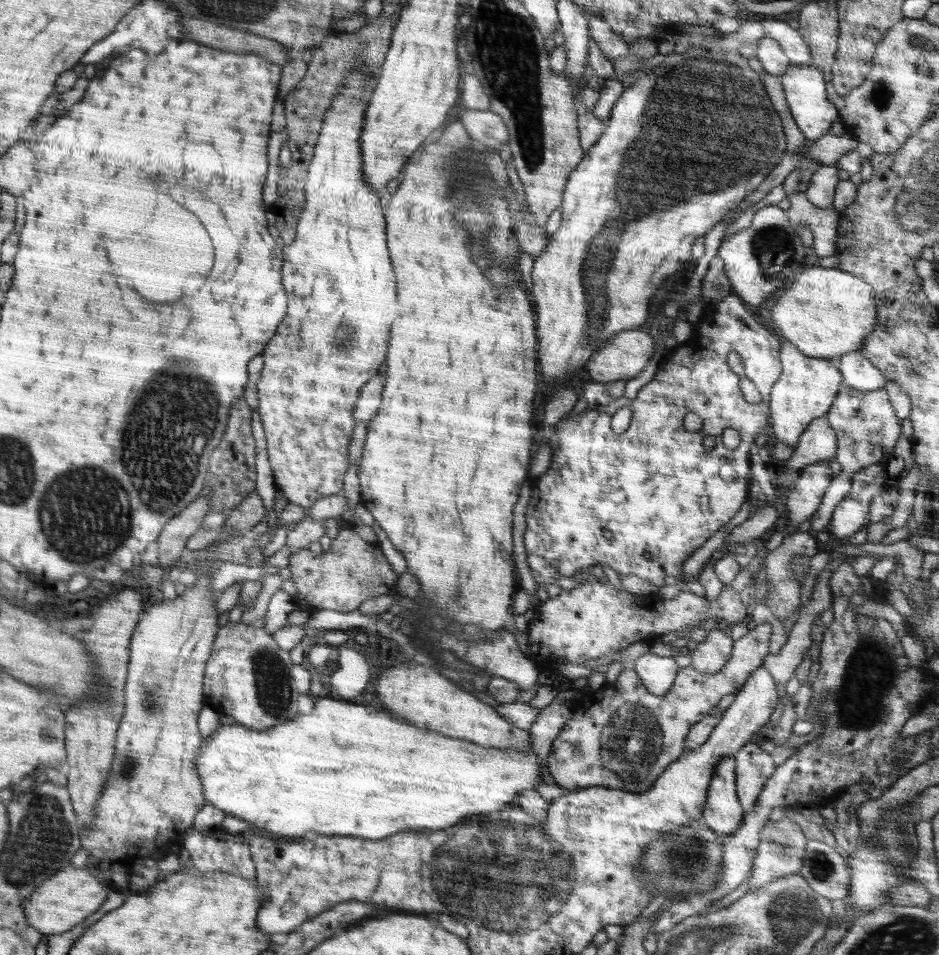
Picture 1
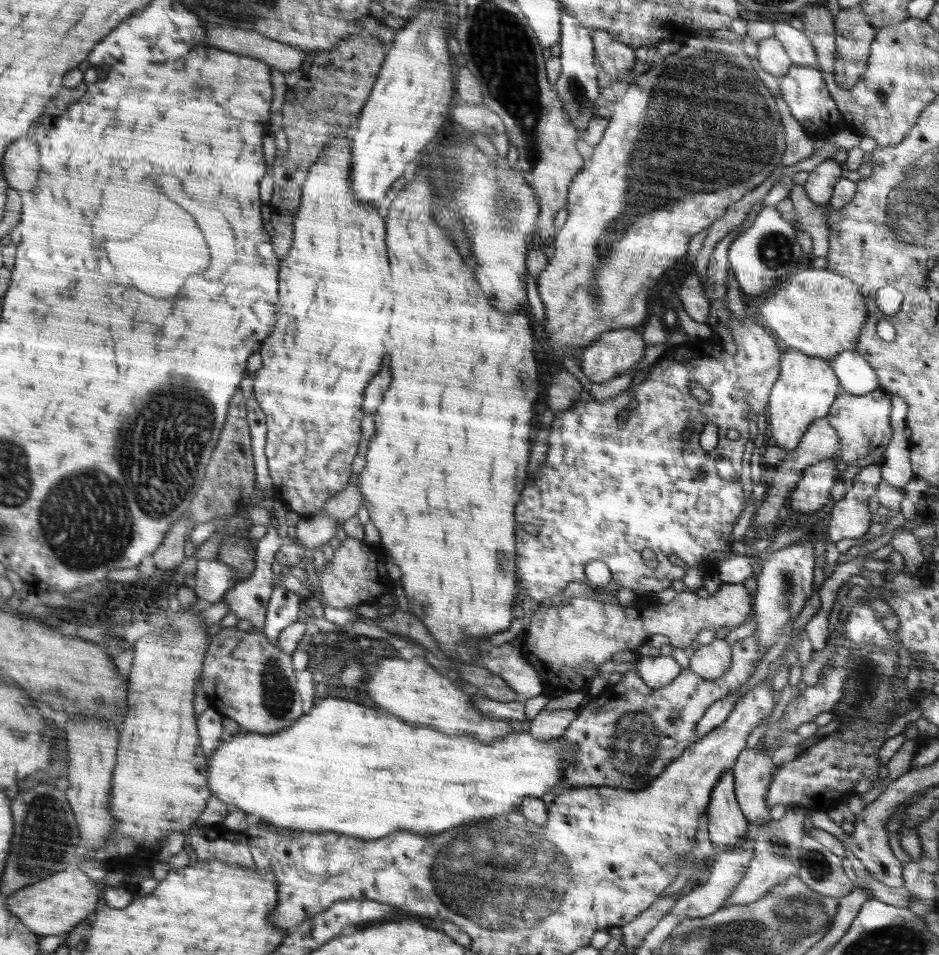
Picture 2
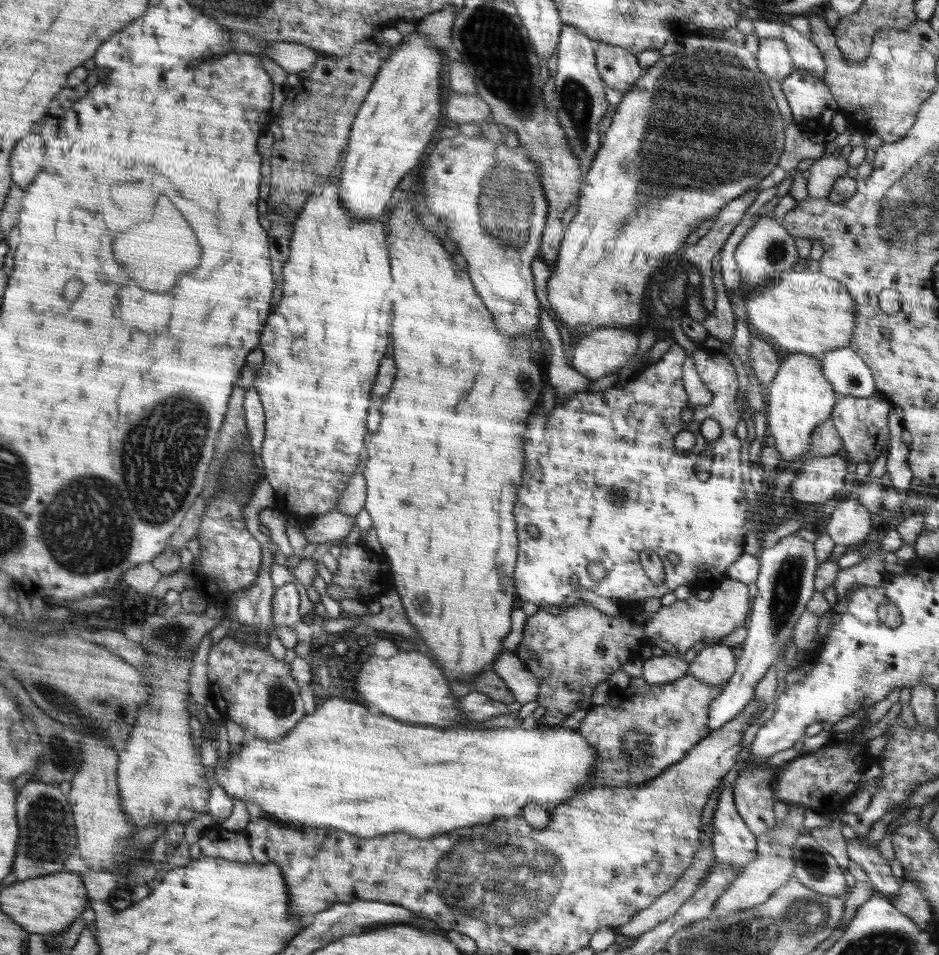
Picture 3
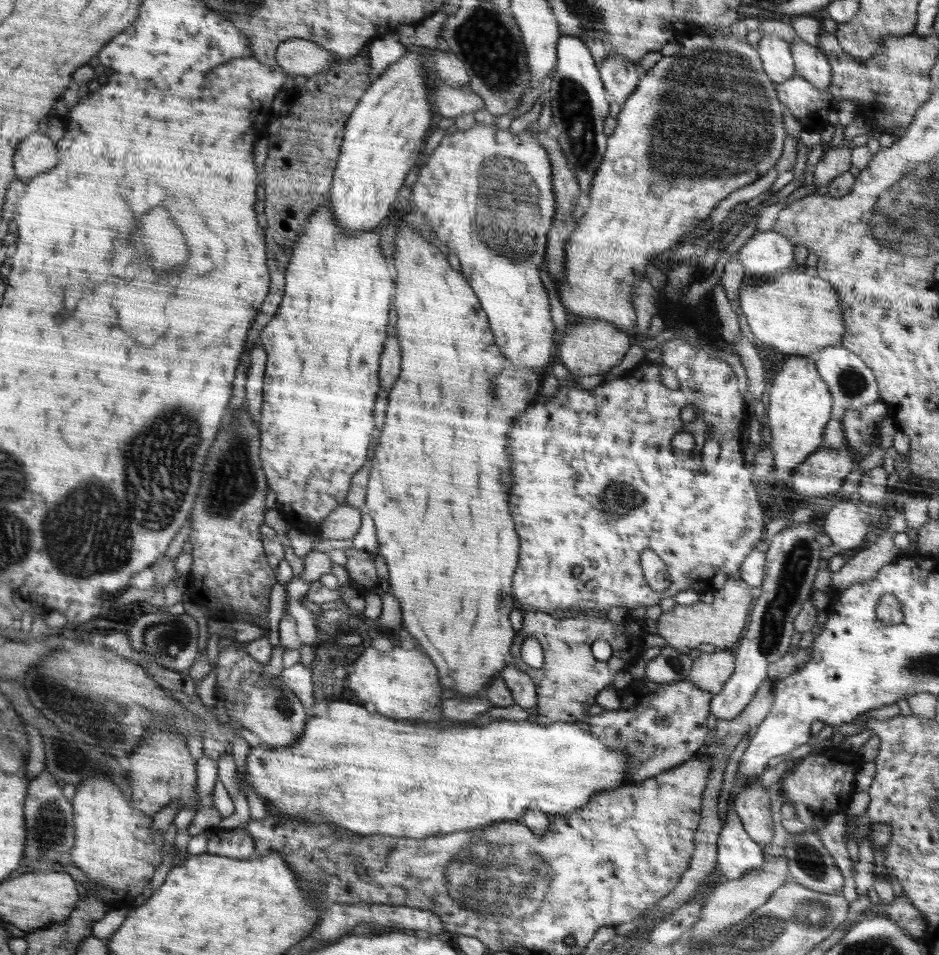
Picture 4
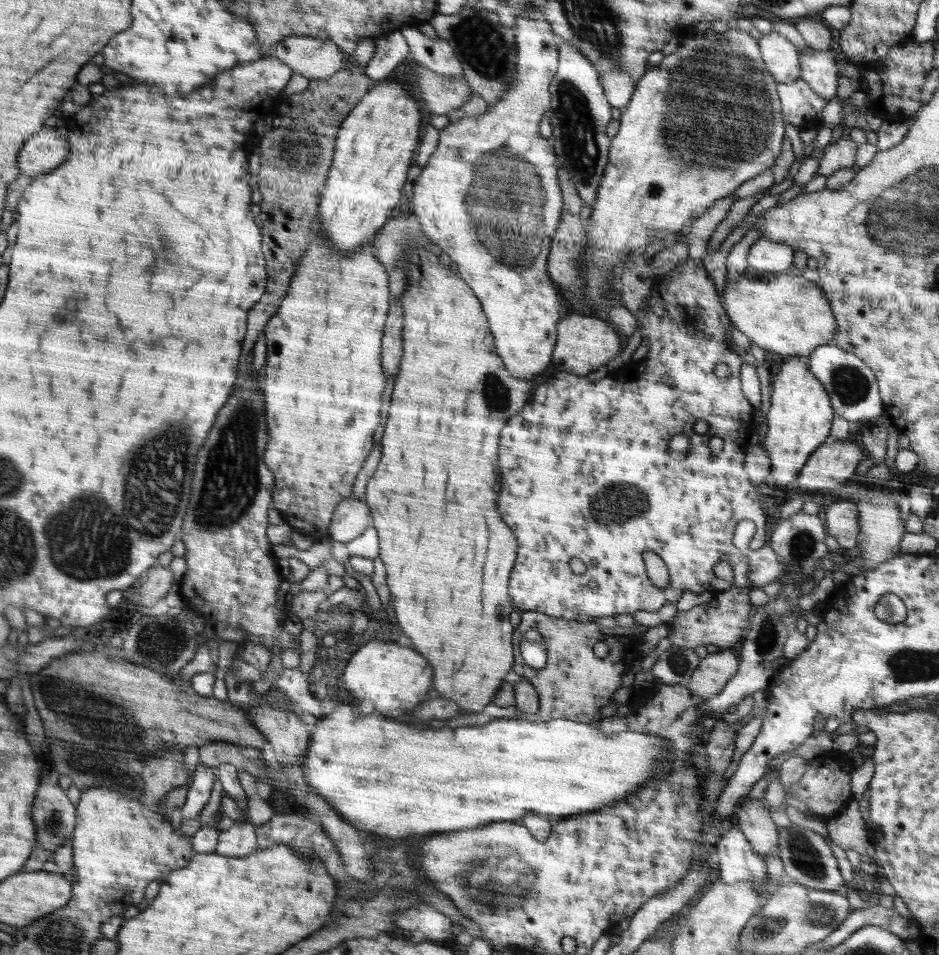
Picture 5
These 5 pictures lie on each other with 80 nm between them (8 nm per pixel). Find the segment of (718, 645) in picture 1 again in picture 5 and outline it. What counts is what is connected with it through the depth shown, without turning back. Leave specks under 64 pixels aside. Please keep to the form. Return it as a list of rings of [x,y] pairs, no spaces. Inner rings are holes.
[[[737,647],[708,653],[700,659],[686,686],[697,695],[706,698],[716,696],[736,674],[738,665]]]

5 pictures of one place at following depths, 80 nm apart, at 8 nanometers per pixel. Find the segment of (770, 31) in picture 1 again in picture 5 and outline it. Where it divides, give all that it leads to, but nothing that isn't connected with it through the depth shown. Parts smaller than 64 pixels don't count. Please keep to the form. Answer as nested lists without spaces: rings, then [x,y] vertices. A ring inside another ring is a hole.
[[[804,49],[799,52],[800,79],[825,98],[827,102],[837,95],[839,87],[835,54],[829,50]]]

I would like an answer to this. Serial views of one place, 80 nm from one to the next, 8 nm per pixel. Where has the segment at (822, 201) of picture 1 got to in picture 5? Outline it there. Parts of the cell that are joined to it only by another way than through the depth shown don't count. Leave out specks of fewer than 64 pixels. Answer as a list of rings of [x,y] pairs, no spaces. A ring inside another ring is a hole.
[[[850,136],[830,144],[824,149],[824,154],[819,160],[817,175],[828,177],[841,168],[851,168],[855,163],[858,148]]]

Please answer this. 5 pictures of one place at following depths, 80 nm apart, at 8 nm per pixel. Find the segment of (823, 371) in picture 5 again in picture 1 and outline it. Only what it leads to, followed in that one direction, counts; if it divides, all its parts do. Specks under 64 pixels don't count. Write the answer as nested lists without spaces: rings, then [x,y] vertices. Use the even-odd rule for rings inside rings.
[[[860,351],[846,353],[835,361],[842,376],[843,387],[858,392],[872,392],[885,387],[882,372],[866,360]]]

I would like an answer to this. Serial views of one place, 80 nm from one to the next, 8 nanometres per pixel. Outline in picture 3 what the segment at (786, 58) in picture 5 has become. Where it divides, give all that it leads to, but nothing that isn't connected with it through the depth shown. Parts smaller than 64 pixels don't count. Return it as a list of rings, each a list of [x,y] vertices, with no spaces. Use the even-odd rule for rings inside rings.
[[[762,38],[755,55],[757,67],[768,77],[782,81],[796,68],[786,43],[779,38]]]

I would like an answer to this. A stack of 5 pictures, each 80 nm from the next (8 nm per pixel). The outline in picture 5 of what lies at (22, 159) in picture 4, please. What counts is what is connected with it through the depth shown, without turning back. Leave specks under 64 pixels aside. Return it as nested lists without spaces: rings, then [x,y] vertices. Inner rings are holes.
[[[46,128],[34,134],[30,142],[26,142],[26,150],[22,150],[22,174],[38,176],[46,174],[56,166],[64,164],[68,158],[68,142],[56,130]]]

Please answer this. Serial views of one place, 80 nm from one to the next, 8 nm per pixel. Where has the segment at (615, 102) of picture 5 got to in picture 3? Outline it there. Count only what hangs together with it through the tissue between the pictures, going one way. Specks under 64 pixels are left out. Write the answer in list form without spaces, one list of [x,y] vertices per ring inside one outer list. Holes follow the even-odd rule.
[[[593,41],[595,61],[602,80],[611,88],[627,93],[645,73],[637,56],[602,41]]]

